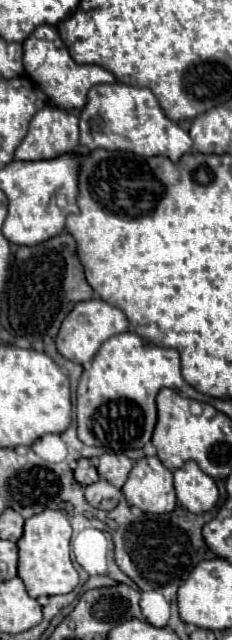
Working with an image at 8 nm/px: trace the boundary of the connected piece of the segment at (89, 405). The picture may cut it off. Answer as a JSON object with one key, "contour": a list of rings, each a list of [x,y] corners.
{"contour":[[[126,331],[110,337],[98,349],[90,369],[80,377],[76,391],[76,421],[78,439],[86,445],[104,447],[114,453],[128,449],[142,449],[156,425],[156,393],[162,389],[174,389],[180,395],[198,401],[210,401],[210,397],[198,393],[180,375],[180,355],[176,349],[164,349],[146,345],[134,331]]]}

